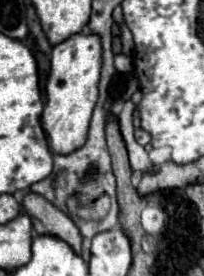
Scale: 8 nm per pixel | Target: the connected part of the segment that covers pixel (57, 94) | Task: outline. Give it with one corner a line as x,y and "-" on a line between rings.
76,33
52,49
52,69
46,83
46,107
42,125
50,139
52,153
72,153
86,143
88,123
98,99
98,81
102,67
102,41
96,33

